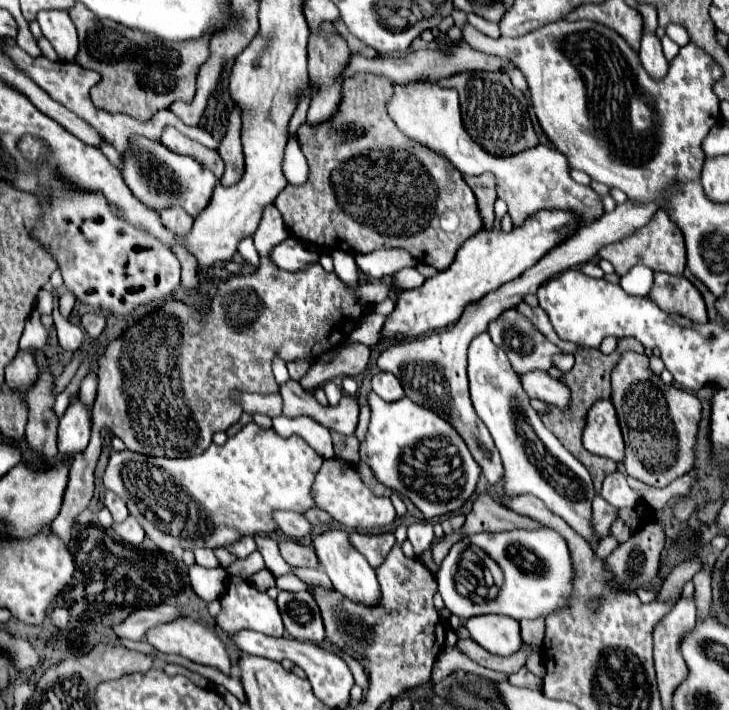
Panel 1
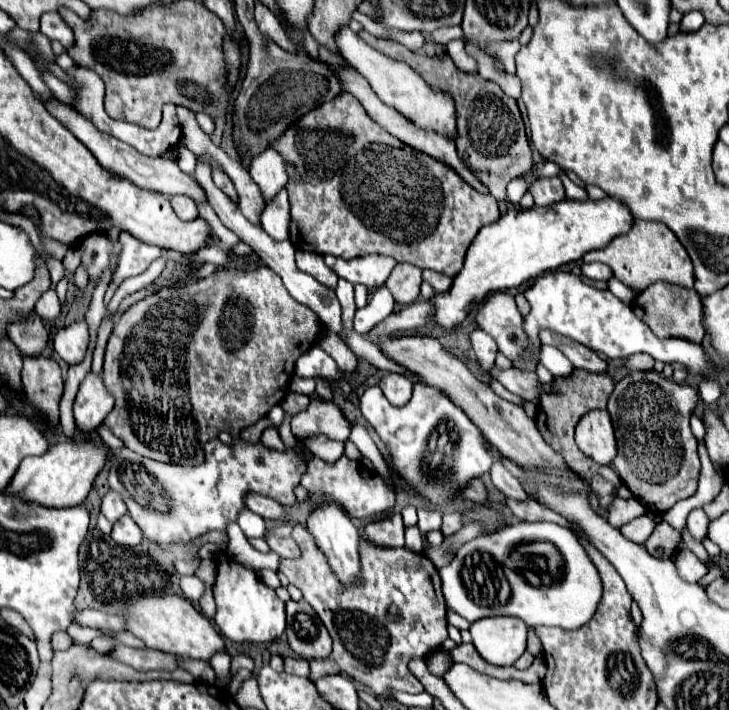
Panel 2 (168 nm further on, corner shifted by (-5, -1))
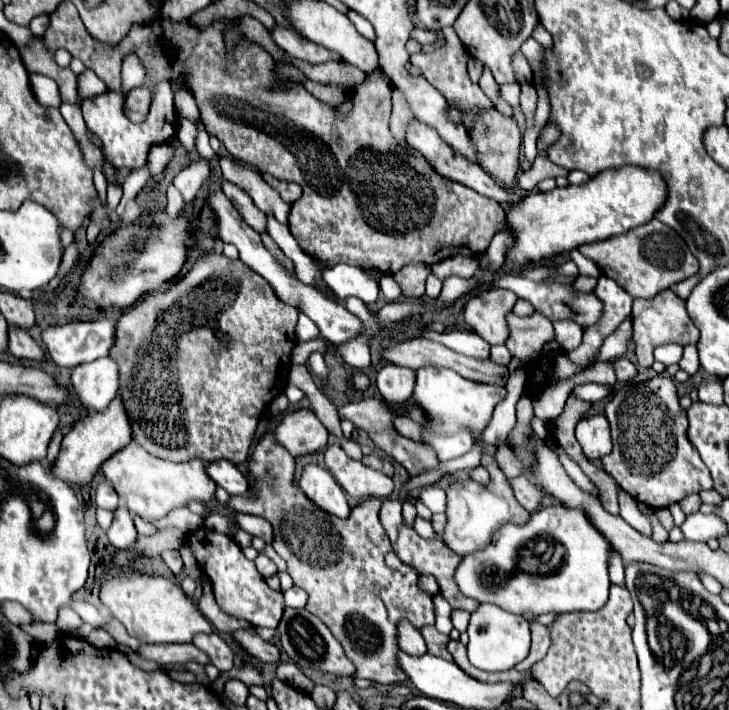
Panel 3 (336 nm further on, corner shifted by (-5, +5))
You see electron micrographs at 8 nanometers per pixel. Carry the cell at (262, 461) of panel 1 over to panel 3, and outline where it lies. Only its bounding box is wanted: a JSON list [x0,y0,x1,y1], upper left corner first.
[101,443,215,521]

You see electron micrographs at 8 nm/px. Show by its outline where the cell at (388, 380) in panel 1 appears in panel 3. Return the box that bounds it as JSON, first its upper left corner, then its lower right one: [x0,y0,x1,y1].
[377,365,415,403]

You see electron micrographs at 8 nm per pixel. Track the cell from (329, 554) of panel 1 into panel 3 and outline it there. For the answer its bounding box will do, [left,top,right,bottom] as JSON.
[299,465,351,519]

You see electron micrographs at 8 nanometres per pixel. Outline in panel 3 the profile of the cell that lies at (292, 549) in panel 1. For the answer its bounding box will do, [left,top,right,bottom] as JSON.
[235,513,273,543]

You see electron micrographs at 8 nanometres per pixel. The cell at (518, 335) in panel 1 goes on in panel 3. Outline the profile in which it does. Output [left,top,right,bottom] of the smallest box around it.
[465,289,517,345]

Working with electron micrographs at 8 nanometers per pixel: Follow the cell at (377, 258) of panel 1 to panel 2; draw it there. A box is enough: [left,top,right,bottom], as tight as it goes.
[325,253,397,289]

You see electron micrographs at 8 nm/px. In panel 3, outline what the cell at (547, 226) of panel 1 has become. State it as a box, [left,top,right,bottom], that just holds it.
[507,165,667,265]

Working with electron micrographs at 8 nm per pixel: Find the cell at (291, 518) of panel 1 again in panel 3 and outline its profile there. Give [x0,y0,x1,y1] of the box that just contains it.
[205,459,249,495]

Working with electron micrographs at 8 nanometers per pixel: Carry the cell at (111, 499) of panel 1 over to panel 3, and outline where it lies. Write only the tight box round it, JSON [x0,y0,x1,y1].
[97,483,117,511]

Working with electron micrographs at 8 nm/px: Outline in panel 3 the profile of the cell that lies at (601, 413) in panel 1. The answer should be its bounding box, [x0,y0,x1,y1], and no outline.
[575,415,611,461]

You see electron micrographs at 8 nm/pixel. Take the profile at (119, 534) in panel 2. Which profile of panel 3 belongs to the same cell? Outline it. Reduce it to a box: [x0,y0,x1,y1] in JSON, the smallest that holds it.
[107,507,137,549]

